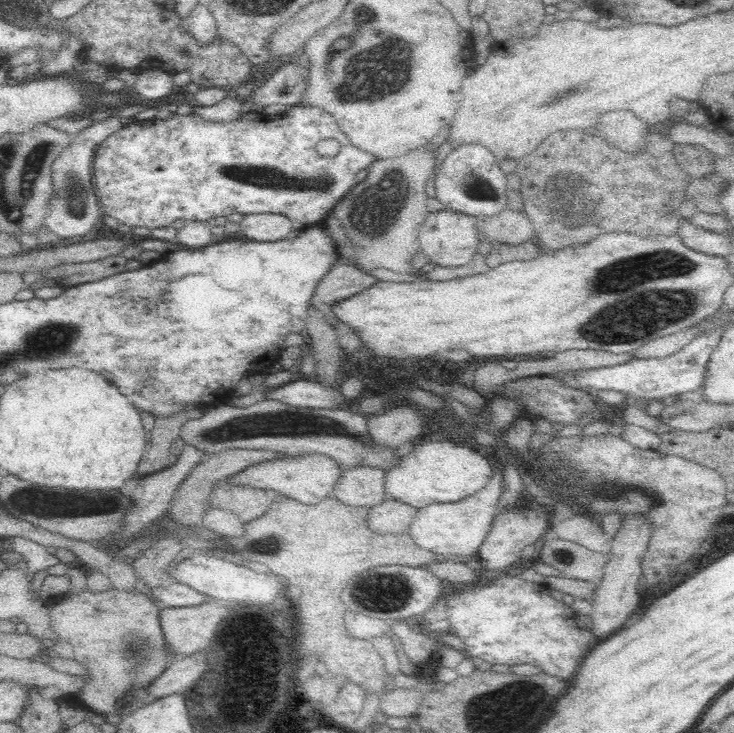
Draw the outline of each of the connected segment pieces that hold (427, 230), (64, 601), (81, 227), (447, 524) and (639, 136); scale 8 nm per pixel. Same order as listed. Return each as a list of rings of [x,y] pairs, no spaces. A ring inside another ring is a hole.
[[[442,209],[441,211],[432,211],[428,220],[418,226],[416,238],[419,243],[419,251],[424,252],[430,262],[442,264],[442,266],[462,266],[472,260],[476,254],[478,244],[481,242],[480,228],[478,221],[473,216],[464,216],[462,212]]]
[[[89,588],[79,593],[64,593],[46,600],[50,607],[50,627],[56,633],[59,642],[69,642],[73,648],[74,663],[82,664],[87,670],[86,682],[77,691],[82,705],[92,712],[100,714],[120,714],[127,717],[143,705],[143,698],[147,696],[147,684],[158,678],[162,671],[176,658],[166,650],[166,642],[160,626],[160,606],[136,588],[132,590],[116,590],[110,588],[104,592],[92,592]]]
[[[115,114],[100,122],[93,123],[75,134],[74,140],[64,148],[64,152],[52,164],[52,187],[54,194],[48,200],[49,214],[44,218],[45,228],[58,239],[85,236],[95,228],[98,219],[102,217],[99,202],[91,183],[92,163],[96,147],[122,128],[122,117]]]
[[[502,462],[494,466],[493,476],[482,490],[467,496],[458,502],[432,503],[426,508],[420,508],[418,514],[410,523],[410,536],[414,542],[426,550],[451,556],[475,556],[489,534],[494,516],[498,514],[498,502],[503,491]]]
[[[628,110],[604,114],[598,128],[604,140],[608,140],[616,148],[628,153],[642,150],[644,136],[649,134],[646,123],[642,122],[634,112],[628,112]]]

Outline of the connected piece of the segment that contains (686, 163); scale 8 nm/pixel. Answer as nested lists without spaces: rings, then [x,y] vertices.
[[[676,144],[672,153],[688,176],[704,178],[714,172],[714,155],[703,146]]]

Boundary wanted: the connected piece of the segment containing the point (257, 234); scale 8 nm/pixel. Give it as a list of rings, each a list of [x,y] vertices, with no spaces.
[[[276,213],[244,215],[239,222],[238,234],[244,234],[256,242],[275,242],[288,239],[286,236],[292,232],[292,222],[287,216]]]

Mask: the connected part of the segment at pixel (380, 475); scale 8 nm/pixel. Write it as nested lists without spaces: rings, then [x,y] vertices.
[[[366,465],[343,468],[332,495],[348,506],[376,506],[388,499],[384,483],[385,472],[380,468]]]

